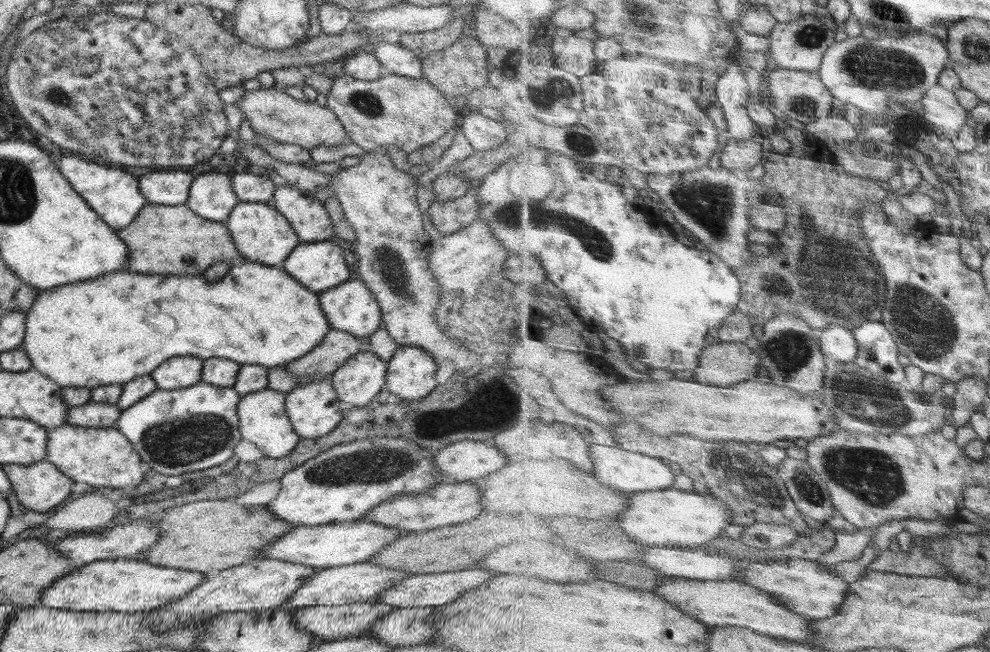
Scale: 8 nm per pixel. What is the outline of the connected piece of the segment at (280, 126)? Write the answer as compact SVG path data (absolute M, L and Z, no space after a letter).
M275 86L246 91L237 105L241 112L244 112L254 133L266 136L274 142L297 144L308 150L318 146L340 146L341 143L350 142L338 115L330 108L318 105L314 101L300 102Z

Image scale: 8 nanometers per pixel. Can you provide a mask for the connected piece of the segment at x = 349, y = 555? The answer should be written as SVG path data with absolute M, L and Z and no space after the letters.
M364 518L355 521L332 522L317 526L298 526L285 536L282 536L266 550L260 552L260 557L290 561L318 569L346 566L361 563L370 556L380 554L384 546L398 539L402 534L398 528L389 528L382 524L375 524Z

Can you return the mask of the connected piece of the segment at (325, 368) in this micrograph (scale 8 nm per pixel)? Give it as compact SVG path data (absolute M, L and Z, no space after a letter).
M330 328L316 348L284 367L299 377L330 377L350 356L362 352L364 344L368 344L368 337L355 337L346 331Z

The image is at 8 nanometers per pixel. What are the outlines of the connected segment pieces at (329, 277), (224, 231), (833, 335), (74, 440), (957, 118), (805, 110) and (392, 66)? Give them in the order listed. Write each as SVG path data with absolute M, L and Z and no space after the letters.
M331 240L299 242L282 269L312 292L320 293L350 279L345 251Z
M147 202L140 208L132 224L126 228L116 229L120 239L128 245L127 271L130 273L142 274L172 274L172 276L198 276L206 271L206 268L217 264L217 262L236 262L243 260L242 253L238 251L232 235L226 224L213 220L206 220L192 212L186 204L166 206Z
M831 325L822 334L822 351L835 364L852 364L860 354L860 343L854 330L840 325Z
M68 423L47 430L45 460L74 482L86 482L94 488L124 489L138 486L144 480L144 464L132 443L115 426L84 428Z
M938 84L930 88L922 101L924 114L919 118L933 125L933 132L938 136L957 141L964 126L970 120L970 111L959 101L954 91Z
M778 68L769 74L768 82L769 89L774 96L775 106L783 111L788 118L794 118L807 125L820 120L820 118L832 116L836 97L822 80L820 72Z
M378 40L373 47L375 48L373 54L387 70L388 74L424 78L422 72L423 62L410 50L403 48L398 43L388 44L388 42L382 40Z

